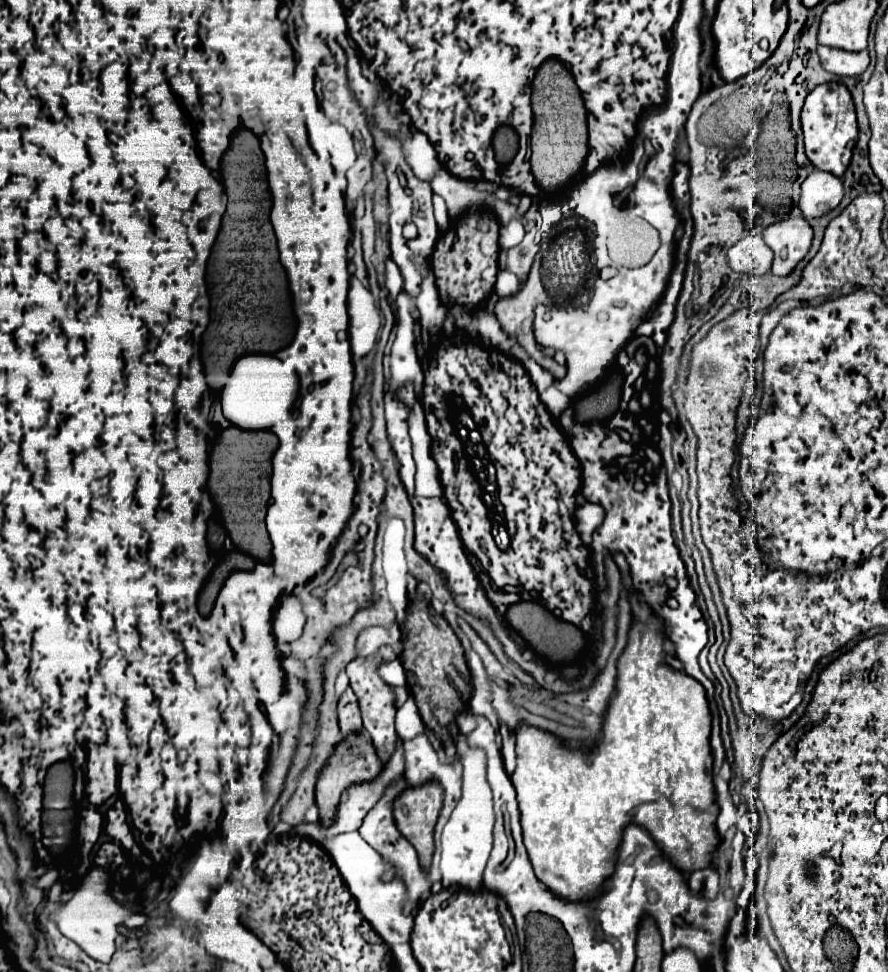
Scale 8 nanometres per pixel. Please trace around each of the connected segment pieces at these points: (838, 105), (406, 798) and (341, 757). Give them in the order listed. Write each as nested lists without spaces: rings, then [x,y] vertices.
[[[827,82],[817,86],[805,100],[801,112],[801,124],[805,136],[805,154],[811,160],[811,164],[819,170],[843,176],[843,172],[851,162],[851,152],[859,134],[853,98],[847,86],[841,82]]]
[[[425,784],[423,788],[409,788],[395,800],[395,822],[399,832],[415,846],[423,870],[431,868],[433,828],[443,804],[441,786]]]
[[[355,734],[349,740],[345,740],[343,744],[339,744],[335,748],[335,754],[331,756],[331,762],[323,768],[319,782],[317,782],[317,808],[319,808],[321,826],[331,826],[335,822],[337,806],[341,802],[341,796],[347,792],[347,788],[351,788],[353,784],[375,780],[381,770],[383,770],[381,760],[377,758],[373,746],[367,744],[361,734]]]

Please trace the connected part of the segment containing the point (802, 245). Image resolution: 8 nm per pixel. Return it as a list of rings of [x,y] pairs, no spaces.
[[[787,216],[775,222],[763,232],[767,246],[775,252],[771,272],[777,276],[789,276],[795,266],[807,256],[813,240],[813,228],[807,220]]]

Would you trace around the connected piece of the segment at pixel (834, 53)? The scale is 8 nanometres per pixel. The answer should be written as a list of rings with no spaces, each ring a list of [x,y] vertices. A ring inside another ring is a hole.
[[[819,46],[817,52],[819,52],[823,68],[831,74],[837,74],[837,76],[859,76],[869,66],[867,50],[863,50],[863,52],[845,52],[845,50],[839,50],[839,48]]]

